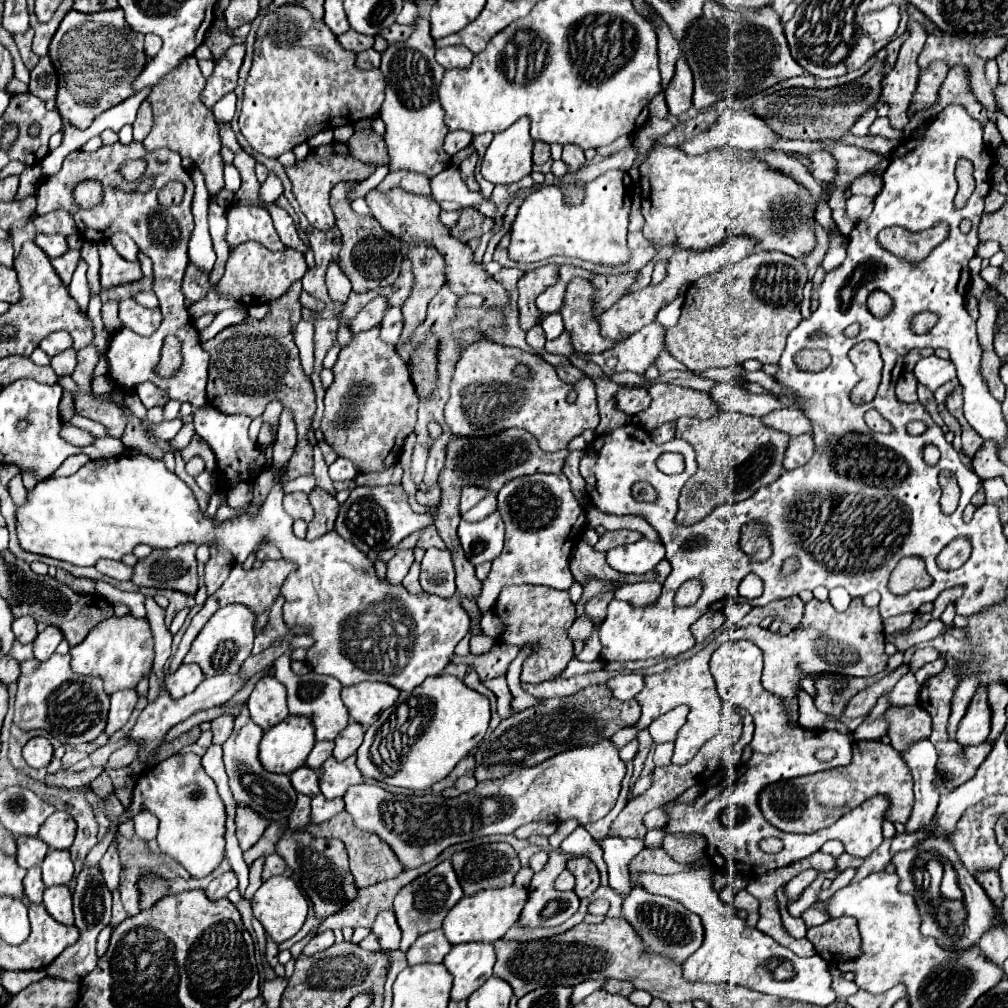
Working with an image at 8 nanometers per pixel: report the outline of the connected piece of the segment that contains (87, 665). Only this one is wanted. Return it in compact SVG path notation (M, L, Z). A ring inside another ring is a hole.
M130 612L126 616L112 616L102 620L78 646L70 650L72 670L84 676L98 676L104 680L104 690L114 694L118 690L136 688L142 678L150 678L154 660L154 642L150 624L146 618L134 618Z

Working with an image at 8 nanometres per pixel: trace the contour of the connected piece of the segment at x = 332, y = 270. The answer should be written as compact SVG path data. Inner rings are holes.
M330 262L328 272L326 272L326 286L328 286L328 294L330 294L332 302L336 302L336 300L338 302L346 302L346 298L348 298L348 292L346 292L348 278L340 270L338 262Z

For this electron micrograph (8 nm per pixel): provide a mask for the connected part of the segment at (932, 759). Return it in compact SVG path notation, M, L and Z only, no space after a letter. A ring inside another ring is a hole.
M928 738L912 742L904 752L902 760L910 768L914 776L914 810L906 824L906 832L916 832L932 820L938 806L938 790L936 790L936 748Z

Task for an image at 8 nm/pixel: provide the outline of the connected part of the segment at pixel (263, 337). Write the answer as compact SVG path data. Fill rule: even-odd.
M294 282L286 294L268 302L268 314L264 320L246 318L236 326L224 328L212 340L202 346L210 354L208 370L208 402L224 414L248 414L256 418L272 402L280 400L284 408L290 408L292 420L298 430L298 444L294 456L288 462L284 480L312 474L312 446L308 444L308 426L316 410L312 384L306 380L300 366L298 348L294 342L292 328L300 322L300 290L302 284Z

